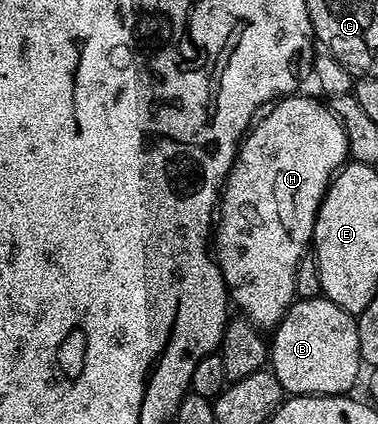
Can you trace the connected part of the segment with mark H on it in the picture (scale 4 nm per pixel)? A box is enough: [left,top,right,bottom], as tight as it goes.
[216,96,350,328]

